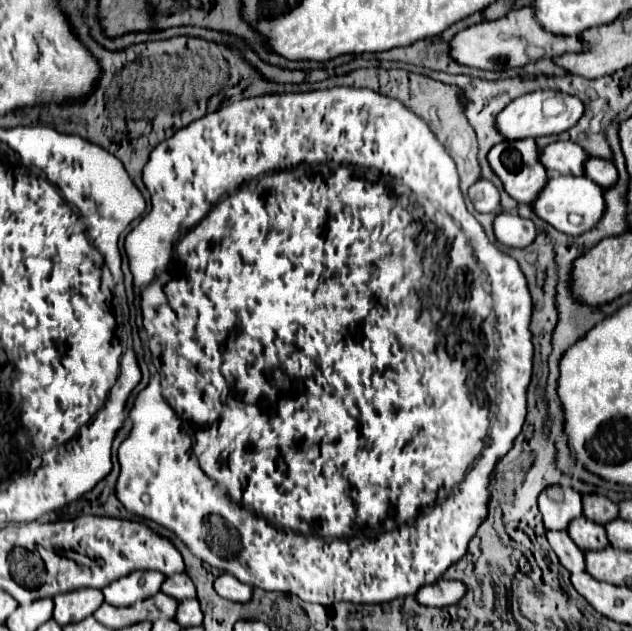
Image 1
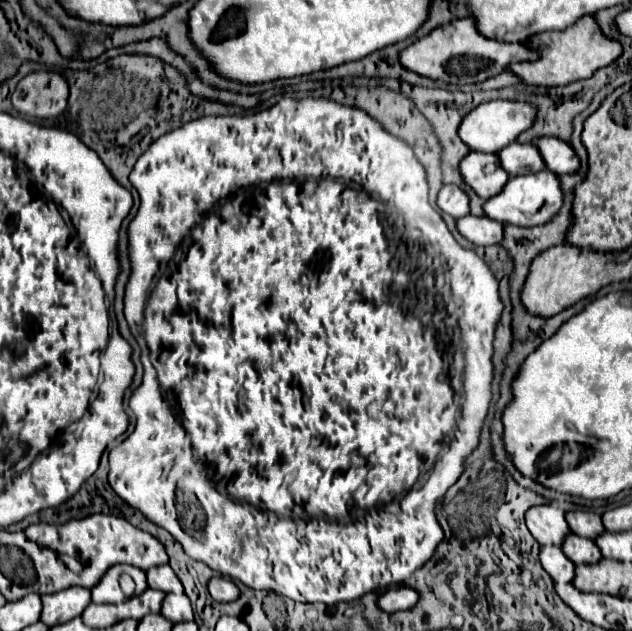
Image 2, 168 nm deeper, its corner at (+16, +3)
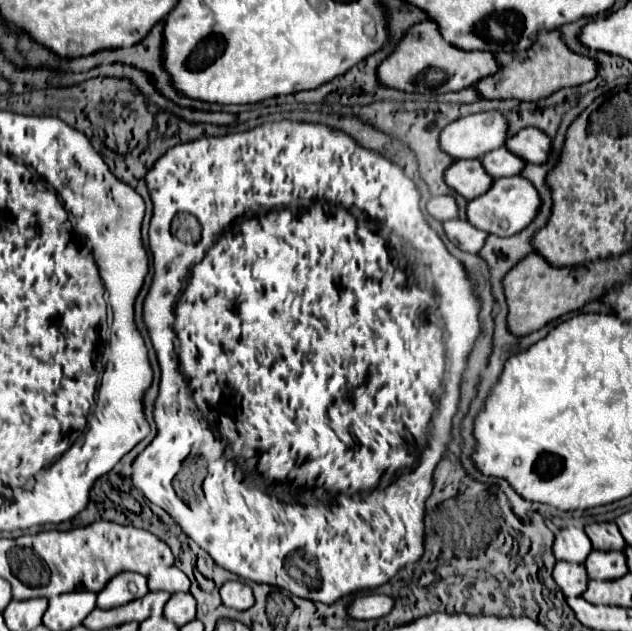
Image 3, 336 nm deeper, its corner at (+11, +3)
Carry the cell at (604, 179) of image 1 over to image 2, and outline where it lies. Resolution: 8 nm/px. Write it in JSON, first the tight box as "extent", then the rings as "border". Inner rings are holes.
{"extent":[532,136,578,174],"border":[[[540,136],[532,144],[538,148],[540,156],[544,158],[544,164],[550,172],[570,174],[570,172],[578,170],[578,156],[566,142],[558,140],[554,136]]]}

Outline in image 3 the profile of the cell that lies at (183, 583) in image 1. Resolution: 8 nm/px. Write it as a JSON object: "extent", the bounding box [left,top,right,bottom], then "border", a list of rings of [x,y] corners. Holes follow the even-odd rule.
{"extent":[149,568,189,592],"border":[[[157,568],[149,574],[149,590],[165,590],[165,592],[189,592],[189,578],[177,568]]]}

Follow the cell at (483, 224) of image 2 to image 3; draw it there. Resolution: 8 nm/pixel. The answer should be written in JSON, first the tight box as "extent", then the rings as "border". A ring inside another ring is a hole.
{"extent":[443,220,487,252],"border":[[[449,220],[443,224],[445,234],[449,240],[453,240],[461,250],[465,252],[479,252],[481,246],[485,246],[487,240],[487,232],[481,232],[479,228],[469,226],[469,222],[461,222],[461,220]]]}

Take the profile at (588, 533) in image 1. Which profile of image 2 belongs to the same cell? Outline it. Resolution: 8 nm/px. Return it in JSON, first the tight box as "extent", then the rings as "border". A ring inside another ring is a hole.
{"extent":[564,536,602,564],"border":[[[568,536],[564,540],[564,554],[574,562],[574,564],[596,564],[602,560],[600,548],[596,548],[594,540],[584,540],[582,536]]]}

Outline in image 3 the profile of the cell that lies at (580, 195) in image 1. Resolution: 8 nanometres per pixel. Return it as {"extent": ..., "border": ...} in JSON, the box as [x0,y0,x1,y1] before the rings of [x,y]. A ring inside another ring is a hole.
{"extent":[467,176,541,236],"border":[[[511,176],[511,178],[493,180],[493,186],[483,196],[471,200],[467,206],[467,216],[469,216],[469,222],[479,230],[485,230],[497,236],[513,236],[535,220],[537,216],[535,212],[539,212],[537,204],[541,208],[541,196],[535,190],[535,186],[523,176]]]}

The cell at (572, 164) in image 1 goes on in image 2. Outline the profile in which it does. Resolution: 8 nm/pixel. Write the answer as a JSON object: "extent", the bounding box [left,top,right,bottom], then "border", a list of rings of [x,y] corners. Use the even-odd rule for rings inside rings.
{"extent":[498,142,544,176],"border":[[[512,142],[508,144],[508,148],[502,148],[498,152],[498,160],[500,166],[508,172],[508,176],[520,176],[544,170],[544,160],[540,158],[538,150],[532,144]]]}

